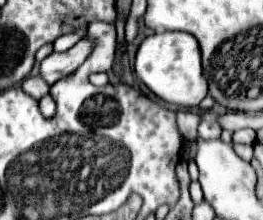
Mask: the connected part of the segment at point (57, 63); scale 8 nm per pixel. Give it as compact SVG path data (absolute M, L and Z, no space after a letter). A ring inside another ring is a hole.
M82 39L72 49L64 51L64 53L52 53L52 55L48 55L42 61L42 65L40 65L40 77L48 85L54 85L56 81L68 77L76 67L80 67L84 63L84 59L88 57L90 51L92 51L92 43Z

